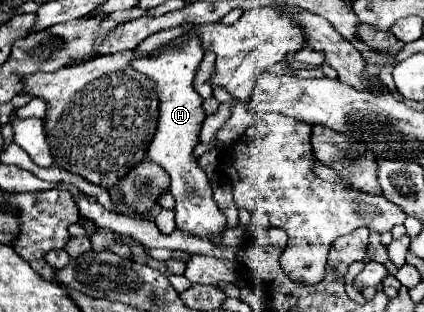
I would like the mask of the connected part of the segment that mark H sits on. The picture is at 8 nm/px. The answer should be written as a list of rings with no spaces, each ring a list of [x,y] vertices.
[[[190,36],[178,48],[170,48],[168,44],[162,44],[150,56],[134,58],[130,66],[140,74],[144,74],[146,78],[152,78],[152,82],[156,82],[156,96],[160,98],[160,118],[158,118],[152,144],[148,146],[148,158],[160,164],[172,178],[170,192],[176,200],[176,208],[174,208],[176,226],[200,238],[210,238],[212,234],[224,230],[226,216],[216,206],[208,176],[200,168],[198,158],[194,156],[194,148],[200,142],[200,128],[206,118],[206,112],[202,108],[202,98],[194,90],[194,74],[200,66],[202,56],[204,56],[204,50],[200,46],[200,38]]]

